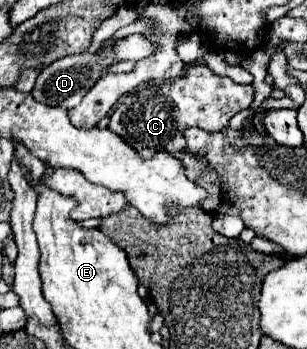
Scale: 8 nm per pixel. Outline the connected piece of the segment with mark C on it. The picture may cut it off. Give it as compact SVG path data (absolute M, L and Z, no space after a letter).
M198 64L190 66L184 76L170 80L168 84L128 94L124 102L110 114L108 128L124 138L126 144L132 144L132 148L136 148L144 160L152 158L158 150L170 152L172 156L180 158L188 180L198 180L200 176L212 172L212 164L206 164L206 160L186 152L184 130L196 126L206 132L220 132L228 126L228 120L234 114L250 106L252 96L254 90L250 84L236 84L230 78L216 76L208 66Z

